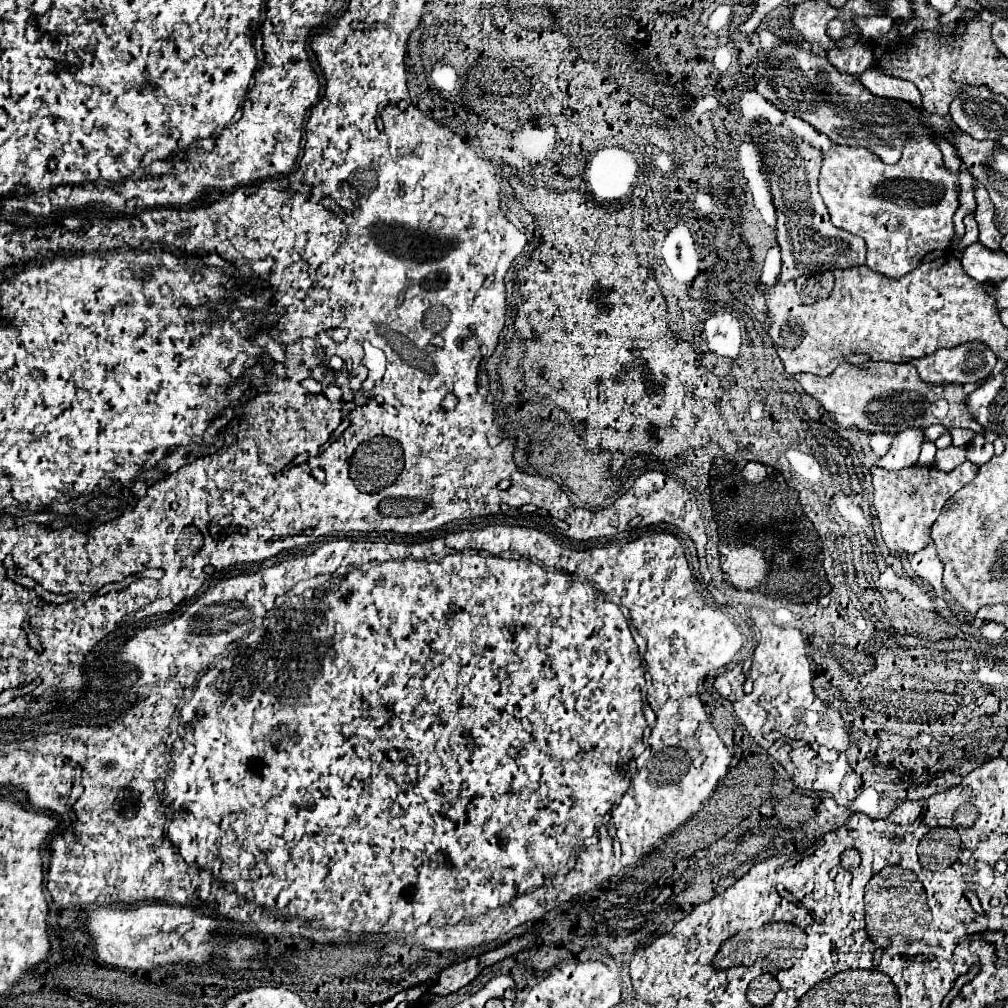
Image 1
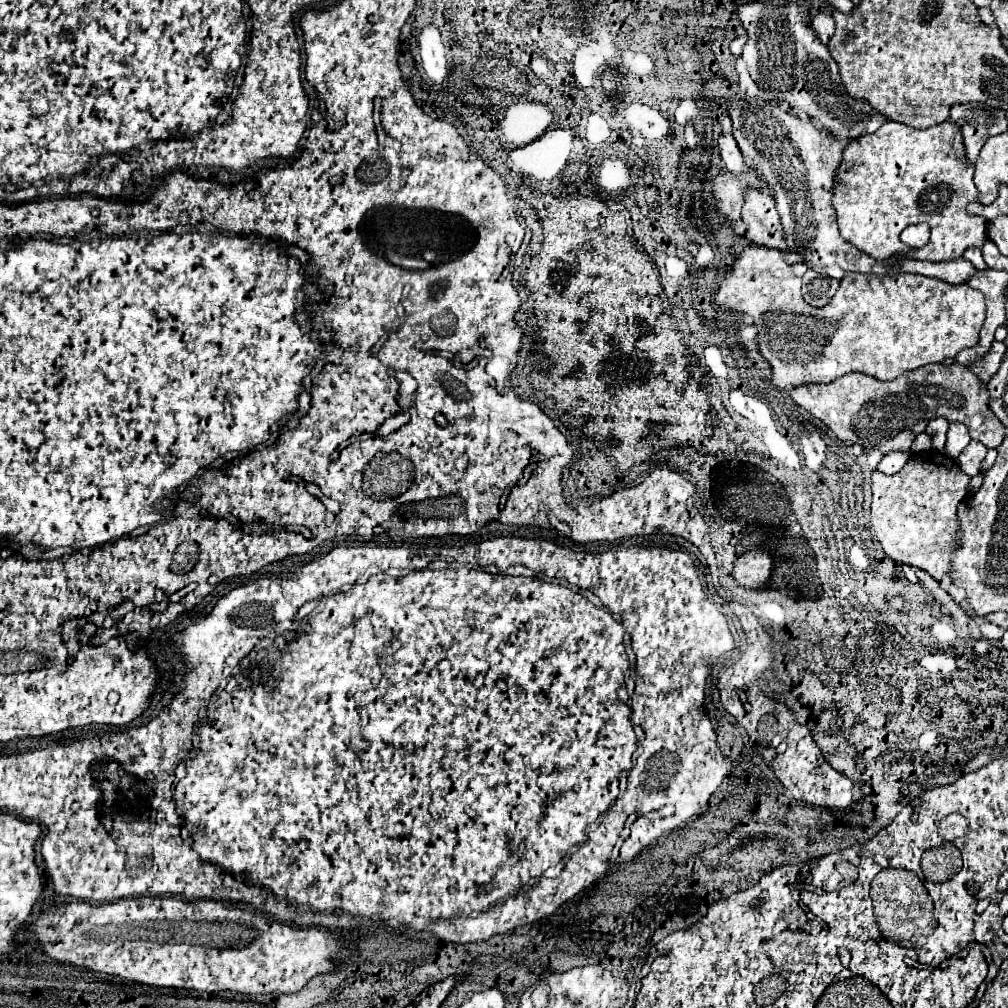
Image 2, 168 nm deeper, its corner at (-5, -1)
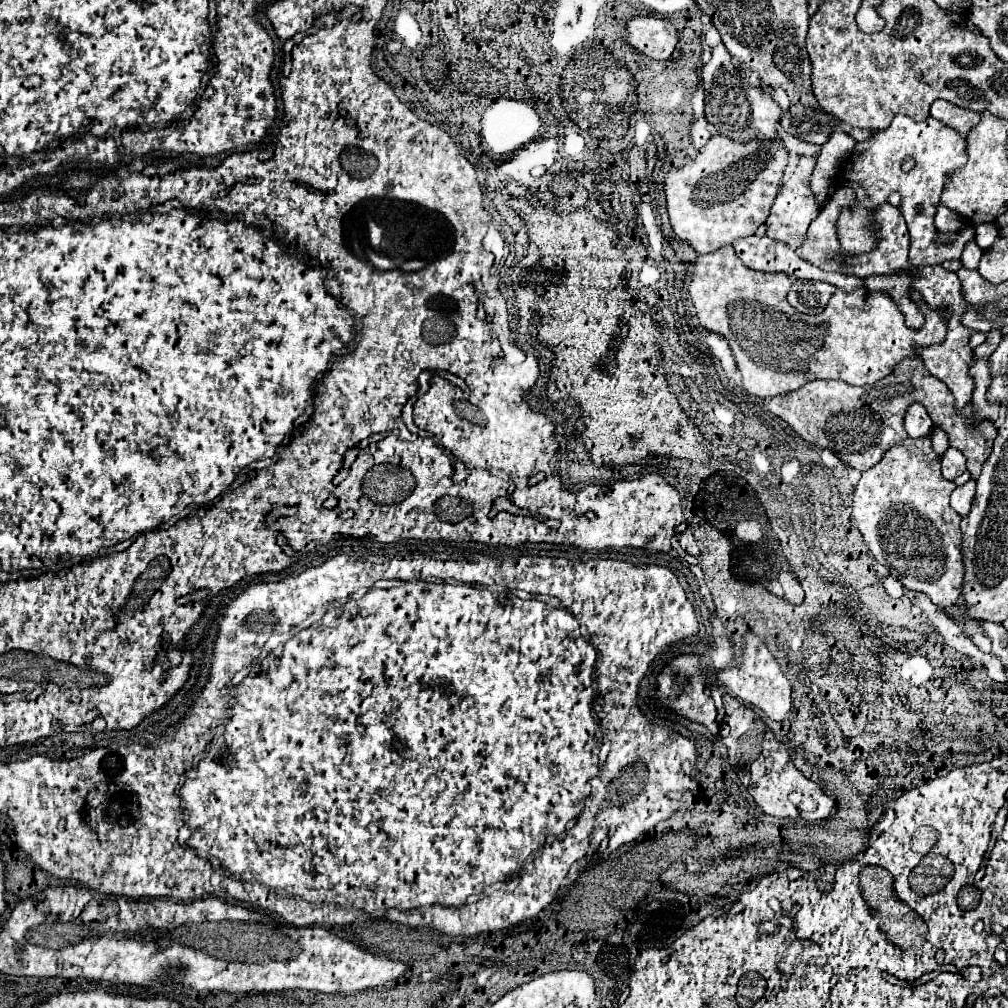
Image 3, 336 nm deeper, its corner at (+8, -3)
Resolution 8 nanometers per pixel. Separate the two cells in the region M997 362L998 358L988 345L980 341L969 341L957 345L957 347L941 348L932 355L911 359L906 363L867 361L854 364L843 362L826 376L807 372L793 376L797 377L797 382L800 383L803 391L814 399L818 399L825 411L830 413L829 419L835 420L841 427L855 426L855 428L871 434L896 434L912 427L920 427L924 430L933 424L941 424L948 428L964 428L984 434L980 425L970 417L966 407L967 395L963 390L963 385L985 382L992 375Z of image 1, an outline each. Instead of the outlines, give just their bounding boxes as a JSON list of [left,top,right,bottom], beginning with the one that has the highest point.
[[910,341,998,384],[793,362,984,434]]

